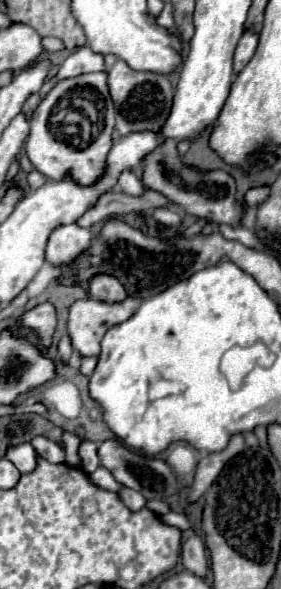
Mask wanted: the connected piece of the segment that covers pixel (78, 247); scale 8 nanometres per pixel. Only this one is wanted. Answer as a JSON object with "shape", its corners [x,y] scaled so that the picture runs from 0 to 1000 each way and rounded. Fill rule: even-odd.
{"shape":[[[278,380],[206,384],[171,407],[164,445],[185,452],[242,448],[242,441],[270,441],[313,414],[327,414],[327,394],[313,387],[285,387]]]}

